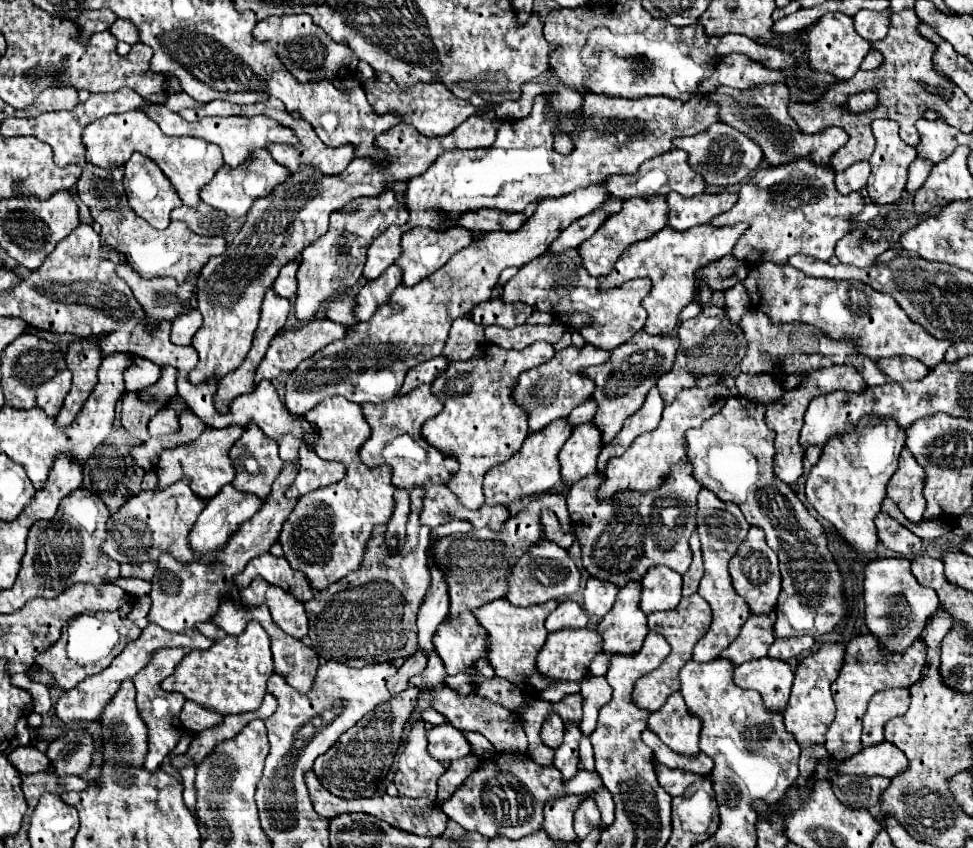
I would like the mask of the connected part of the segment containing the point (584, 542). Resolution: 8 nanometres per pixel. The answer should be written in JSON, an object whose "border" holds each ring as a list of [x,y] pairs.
{"border":[[[680,461],[670,467],[662,487],[656,491],[618,491],[612,499],[600,501],[596,491],[602,481],[604,477],[592,473],[574,483],[566,493],[584,569],[596,579],[614,583],[618,589],[628,581],[640,581],[652,565],[666,565],[678,573],[686,573],[692,563],[688,541],[696,529],[696,495],[702,489],[692,475],[692,465]]]}

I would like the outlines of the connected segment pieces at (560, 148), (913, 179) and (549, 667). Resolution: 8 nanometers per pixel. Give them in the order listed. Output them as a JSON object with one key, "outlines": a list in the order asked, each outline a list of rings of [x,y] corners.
{"outlines":[[[[556,131],[554,147],[556,147],[556,151],[558,151],[558,153],[562,153],[562,155],[568,155],[568,153],[572,153],[572,147],[574,147],[574,143],[572,143],[572,137],[570,137],[570,133],[566,133],[566,131]]],[[[916,159],[914,163],[912,163],[912,167],[910,167],[910,171],[908,171],[908,183],[906,183],[906,191],[908,193],[916,193],[922,185],[924,185],[924,181],[926,181],[926,177],[930,175],[930,171],[932,171],[932,161],[928,161],[928,159]]],[[[566,629],[554,631],[548,635],[540,655],[536,657],[536,669],[540,675],[548,675],[552,681],[580,681],[588,675],[588,667],[592,657],[600,653],[600,633],[596,629]]]]}

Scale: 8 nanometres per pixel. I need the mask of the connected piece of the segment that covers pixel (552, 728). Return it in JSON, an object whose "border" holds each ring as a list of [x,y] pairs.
{"border":[[[548,715],[548,719],[544,719],[542,731],[540,731],[542,743],[556,749],[562,743],[562,735],[564,735],[564,721],[558,715]]]}

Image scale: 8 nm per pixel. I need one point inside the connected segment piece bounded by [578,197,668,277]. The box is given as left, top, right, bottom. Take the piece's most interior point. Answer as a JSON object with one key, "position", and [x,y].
{"position":[639,219]}

